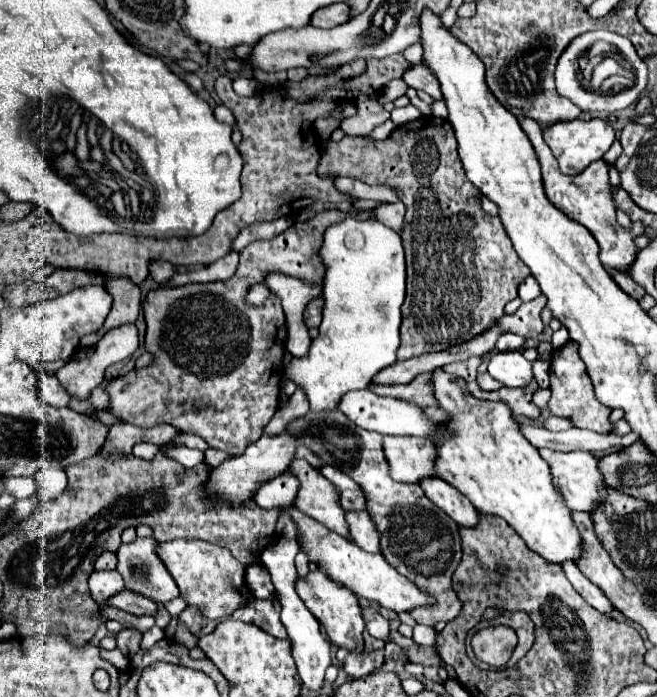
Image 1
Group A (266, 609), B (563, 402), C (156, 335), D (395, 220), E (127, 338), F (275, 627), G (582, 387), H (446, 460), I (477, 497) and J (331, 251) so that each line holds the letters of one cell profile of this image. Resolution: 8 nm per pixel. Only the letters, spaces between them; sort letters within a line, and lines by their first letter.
A F
B G
C
D
E
H I
J

